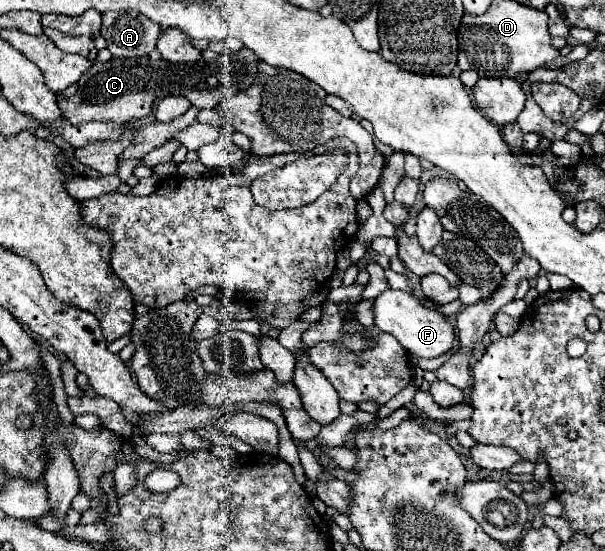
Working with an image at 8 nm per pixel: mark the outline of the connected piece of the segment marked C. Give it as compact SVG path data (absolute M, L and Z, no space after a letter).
M248 48L240 52L218 56L212 62L198 60L194 64L174 64L166 60L150 58L110 58L108 62L96 62L78 84L78 92L72 98L60 96L62 116L70 124L84 122L114 122L128 124L130 120L140 120L152 112L152 106L172 94L188 98L196 108L216 108L218 102L234 92L246 90L254 84L258 56Z

